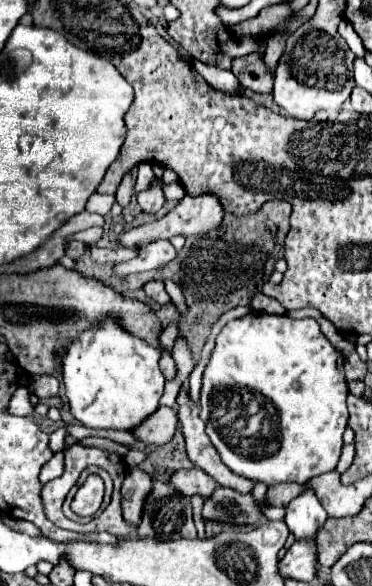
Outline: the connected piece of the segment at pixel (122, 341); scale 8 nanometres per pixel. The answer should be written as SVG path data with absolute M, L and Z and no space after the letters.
M104 316L96 330L84 330L82 334L78 334L62 356L64 392L68 398L72 416L88 428L104 428L104 430L134 428L136 424L140 424L140 420L146 420L158 408L158 402L164 390L164 376L158 364L160 358L162 358L160 348L126 332L116 316Z

